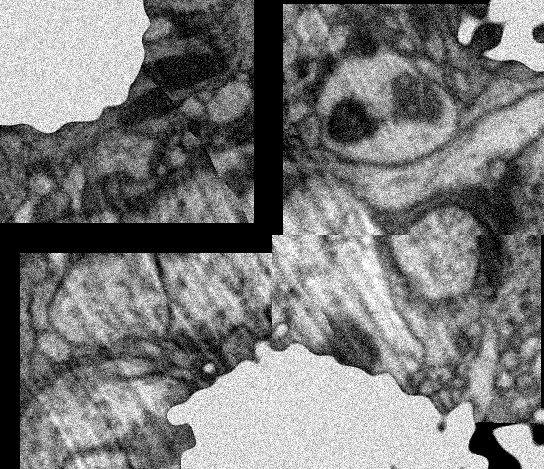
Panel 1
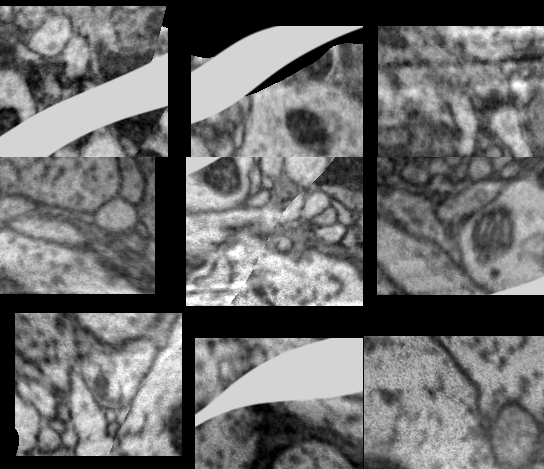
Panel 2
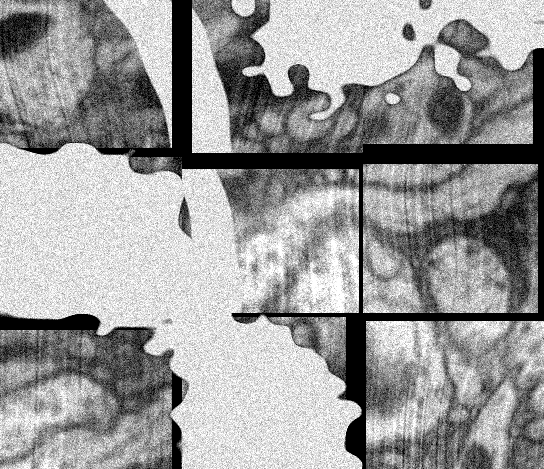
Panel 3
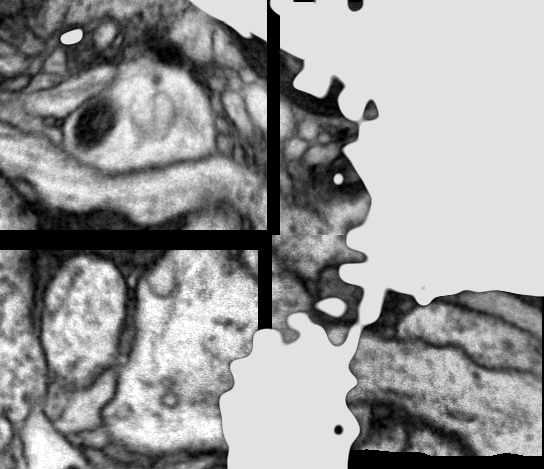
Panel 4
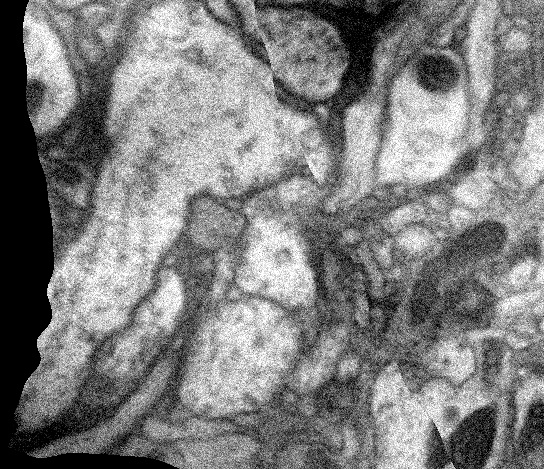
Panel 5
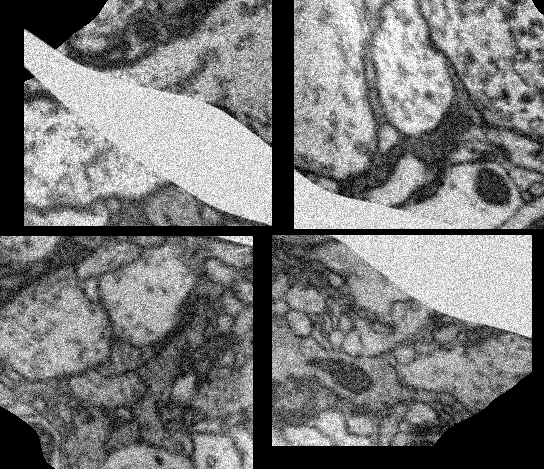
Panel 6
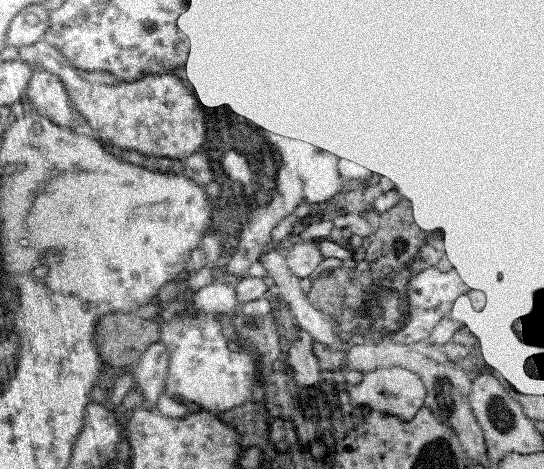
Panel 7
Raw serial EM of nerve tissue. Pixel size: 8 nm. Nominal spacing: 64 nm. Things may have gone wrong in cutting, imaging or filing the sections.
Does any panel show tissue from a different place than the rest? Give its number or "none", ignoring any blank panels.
none

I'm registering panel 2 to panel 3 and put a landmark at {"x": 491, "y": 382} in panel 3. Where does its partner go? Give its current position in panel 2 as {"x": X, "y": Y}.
{"x": 96, "y": 387}

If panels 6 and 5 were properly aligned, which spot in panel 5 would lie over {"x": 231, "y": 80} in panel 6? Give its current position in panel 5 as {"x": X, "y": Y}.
{"x": 179, "y": 165}

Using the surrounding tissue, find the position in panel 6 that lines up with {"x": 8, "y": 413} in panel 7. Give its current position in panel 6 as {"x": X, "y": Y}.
{"x": 64, "y": 118}

